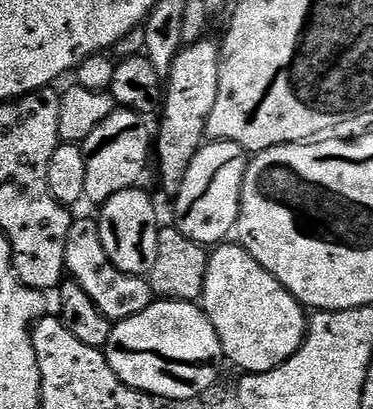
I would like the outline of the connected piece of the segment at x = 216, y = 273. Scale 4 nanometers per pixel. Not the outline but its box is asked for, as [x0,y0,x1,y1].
[203,243,307,374]

